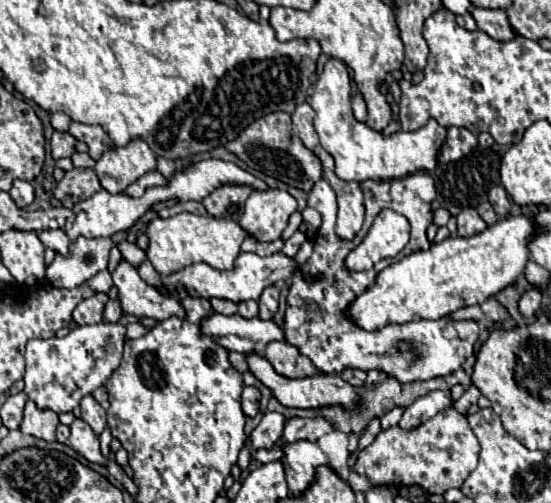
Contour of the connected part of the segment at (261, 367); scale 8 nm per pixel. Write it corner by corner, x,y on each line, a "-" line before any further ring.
247,353
245,361
249,365
249,371
273,393
273,397
285,405
285,407
299,407
299,409
313,409
313,407
325,407
325,405
343,405
343,407
353,407
359,403
359,395
355,393
355,389
345,383
339,375
331,377
331,375
317,375
317,377
303,377
303,379
289,379
279,375
273,365
257,355
257,353

